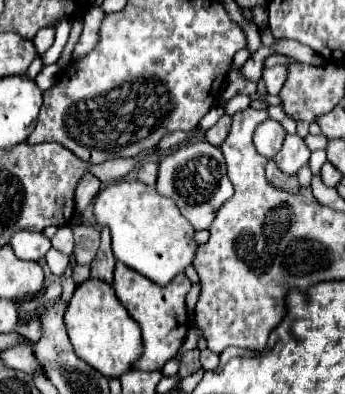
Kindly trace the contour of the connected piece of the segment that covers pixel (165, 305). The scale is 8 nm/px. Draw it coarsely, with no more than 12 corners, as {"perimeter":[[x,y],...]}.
{"perimeter":[[116,262],[112,288],[140,324],[134,368],[162,368],[188,332],[184,272],[168,286]]}

